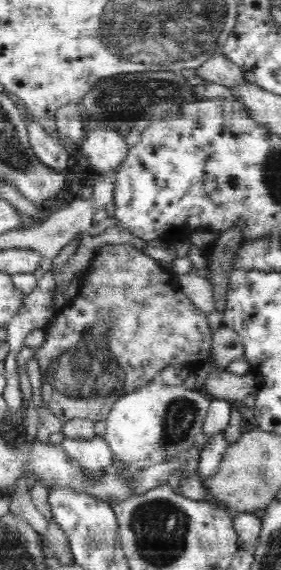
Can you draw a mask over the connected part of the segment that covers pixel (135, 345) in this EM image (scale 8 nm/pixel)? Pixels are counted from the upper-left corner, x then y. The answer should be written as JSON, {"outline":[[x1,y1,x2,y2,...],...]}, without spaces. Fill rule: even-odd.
{"outline":[[105,244,100,248,95,260,91,260,91,266,87,268,87,280,79,290,79,296,72,300,73,304,69,308,62,308,59,316,54,315,46,323,47,328,43,328,47,334,47,340,41,347,36,348,37,358,43,360,41,364,51,364,61,352,77,346,83,340,83,334,87,328,95,326,99,320,105,320,109,330,107,338,107,352,113,354,113,362,125,370,125,390,123,392,110,391,109,396,103,398,71,398,63,400,65,394,59,394,51,384,43,384,43,400,47,406,53,410,53,414,62,423,76,418,90,419,91,421,105,421,113,403,119,397,137,392,145,383,155,379,166,366,179,366,191,364,197,366,211,354,212,334,207,323,207,314,199,310,191,302,191,299,179,290,179,283,173,278,165,276,165,272,157,266,157,260,147,256,141,250,135,250,131,244]]}

